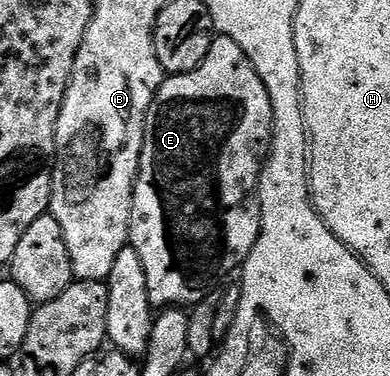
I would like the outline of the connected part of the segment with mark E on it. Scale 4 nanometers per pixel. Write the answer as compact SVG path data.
M215 37L205 60L195 70L164 77L145 120L145 140L139 161L139 176L135 180L129 239L130 245L135 247L137 256L141 256L141 264L145 264L145 280L149 288L149 300L152 307L194 308L200 302L208 301L212 297L211 289L214 288L215 282L221 281L230 270L238 271L249 256L249 252L253 252L263 223L259 203L259 177L263 175L263 164L267 161L267 154L271 151L271 129L273 127L275 127L275 121L269 92L265 88L261 76L257 76L249 56L245 56L245 52L241 52L241 48L229 38Z

